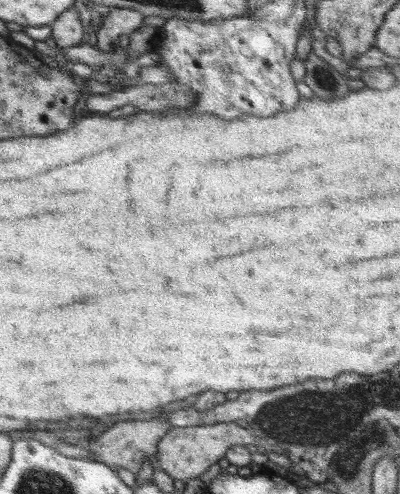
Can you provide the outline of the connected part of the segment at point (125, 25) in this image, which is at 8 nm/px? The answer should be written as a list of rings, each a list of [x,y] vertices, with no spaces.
[[[111,8],[97,32],[97,48],[105,53],[110,52],[120,36],[134,32],[143,25],[144,18],[144,14],[130,8]]]

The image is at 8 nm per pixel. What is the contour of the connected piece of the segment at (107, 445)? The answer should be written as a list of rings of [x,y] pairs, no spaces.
[[[166,419],[118,421],[88,444],[88,449],[92,455],[88,460],[108,465],[109,468],[114,468],[115,471],[122,468],[136,474],[147,459],[155,457],[158,442],[171,428]]]

